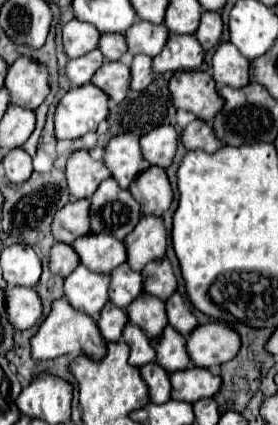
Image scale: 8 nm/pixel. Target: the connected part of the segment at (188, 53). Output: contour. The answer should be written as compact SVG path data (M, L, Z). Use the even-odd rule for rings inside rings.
M171 34L163 50L153 58L153 72L197 70L203 62L203 48L191 34Z

